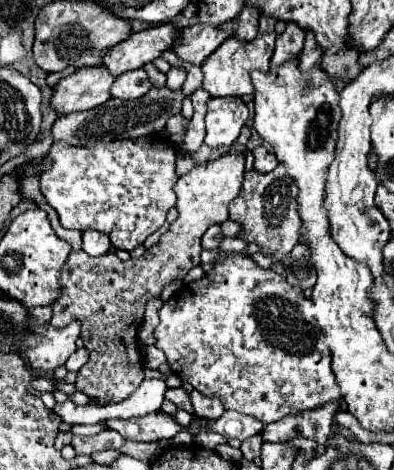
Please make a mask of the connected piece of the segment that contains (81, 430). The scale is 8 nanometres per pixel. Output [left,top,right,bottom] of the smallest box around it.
[70,423,104,435]

